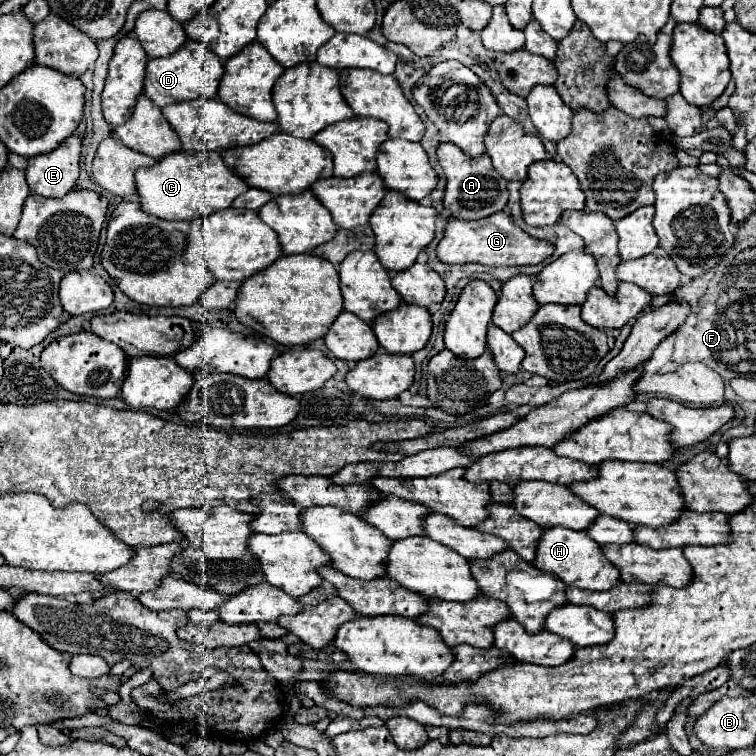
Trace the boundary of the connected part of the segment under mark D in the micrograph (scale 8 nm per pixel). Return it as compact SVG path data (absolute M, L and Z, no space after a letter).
M187 40L185 46L177 50L177 54L149 60L145 76L145 96L153 100L157 106L167 106L173 102L197 100L197 98L215 98L221 76L223 76L221 58L217 58L217 54L213 54L201 42Z

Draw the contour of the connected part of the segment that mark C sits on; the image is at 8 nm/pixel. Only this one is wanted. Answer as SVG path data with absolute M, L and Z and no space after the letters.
M186 151L173 152L149 168L139 168L135 174L135 186L141 210L161 220L207 218L213 212L229 208L231 202L249 188L243 178L223 164L219 152Z

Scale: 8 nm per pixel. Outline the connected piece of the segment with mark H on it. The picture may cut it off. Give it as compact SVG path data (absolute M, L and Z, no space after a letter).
M553 526L543 530L533 564L543 572L555 574L567 586L583 590L609 590L619 582L619 570L601 554L599 544L593 542L585 532L569 530L565 526Z

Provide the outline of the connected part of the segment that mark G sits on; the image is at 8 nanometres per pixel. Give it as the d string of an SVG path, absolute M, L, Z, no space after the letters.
M497 212L475 222L449 220L445 236L437 246L437 258L445 264L479 262L485 266L527 266L539 264L553 254L553 244L525 234L507 212Z

